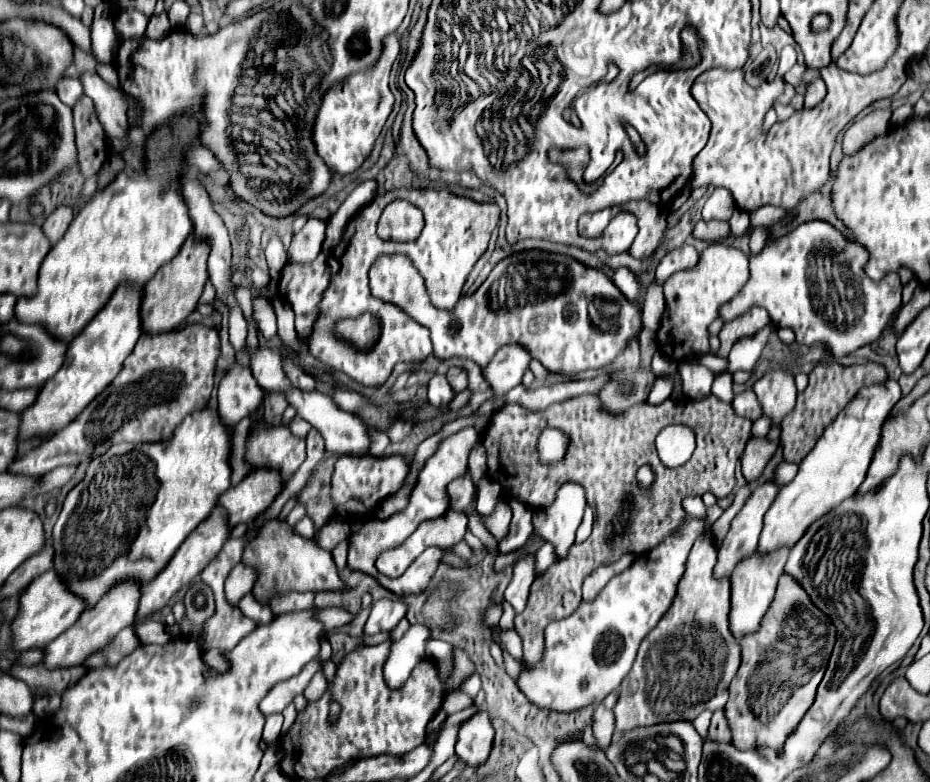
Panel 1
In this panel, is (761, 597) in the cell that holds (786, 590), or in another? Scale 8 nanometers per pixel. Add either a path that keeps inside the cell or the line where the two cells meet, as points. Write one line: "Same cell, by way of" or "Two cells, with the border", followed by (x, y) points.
Two cells, with the border (740, 642), (743, 640), (743, 637), (759, 629), (760, 622), (767, 614), (773, 602), (779, 577), (784, 572)

